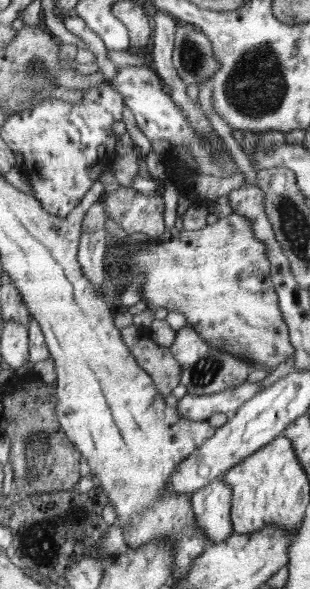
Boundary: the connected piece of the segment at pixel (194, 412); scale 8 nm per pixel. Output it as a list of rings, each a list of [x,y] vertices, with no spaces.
[[[244,382],[236,387],[230,387],[220,393],[194,396],[186,394],[179,399],[177,414],[189,420],[206,421],[214,413],[225,413],[229,416],[249,399],[252,399],[263,385],[261,382]]]

